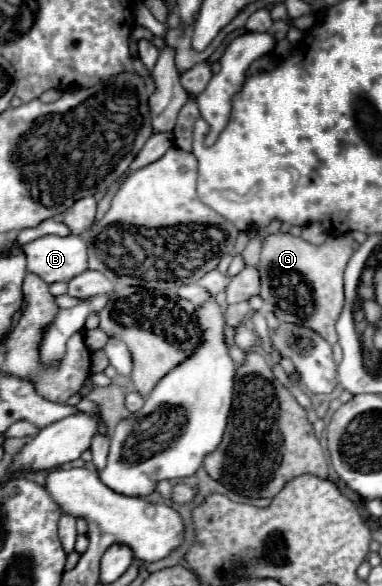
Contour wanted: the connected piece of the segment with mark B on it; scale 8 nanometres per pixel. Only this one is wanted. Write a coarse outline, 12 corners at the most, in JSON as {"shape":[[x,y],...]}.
{"shape":[[41,236],[21,246],[27,272],[47,284],[87,270],[81,236]]}

